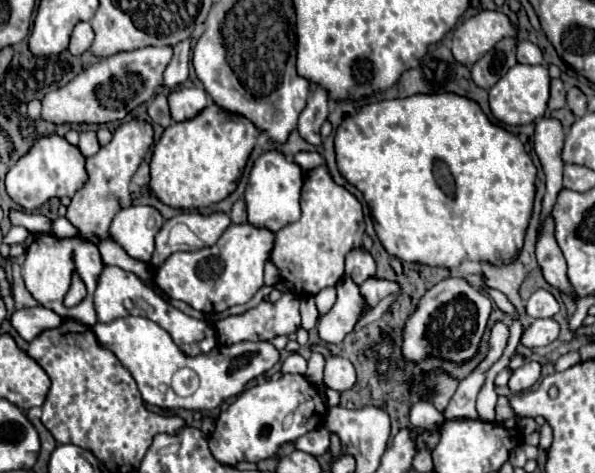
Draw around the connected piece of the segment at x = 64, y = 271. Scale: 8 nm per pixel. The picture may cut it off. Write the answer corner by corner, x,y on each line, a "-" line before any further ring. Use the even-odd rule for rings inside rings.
42,235
42,237
34,239
34,243
26,251
22,275
24,275
28,291
32,293
32,297
42,307
52,309
54,313
58,313
64,319
76,319
76,321
88,323
88,327
92,327
98,323
92,295
94,295
94,289
96,289
96,283
98,283
102,269
104,269
104,263
102,263
98,247
94,243
80,243
80,239
74,239
74,237
72,239
60,239
56,235
-
74,269
78,269
78,273
80,273
80,277
88,289
88,295
76,307
64,307
62,301
64,301
64,295
70,287
70,279
72,279

